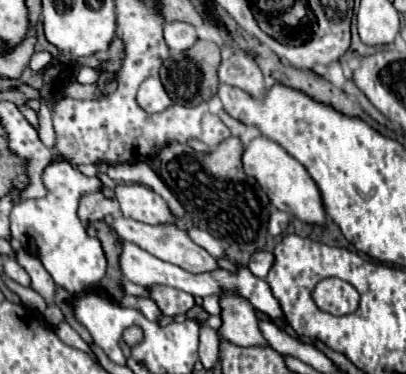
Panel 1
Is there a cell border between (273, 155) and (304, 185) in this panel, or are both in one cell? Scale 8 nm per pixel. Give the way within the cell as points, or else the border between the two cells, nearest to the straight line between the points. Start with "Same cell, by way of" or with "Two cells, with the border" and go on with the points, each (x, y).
Same cell, by way of (289, 170)

